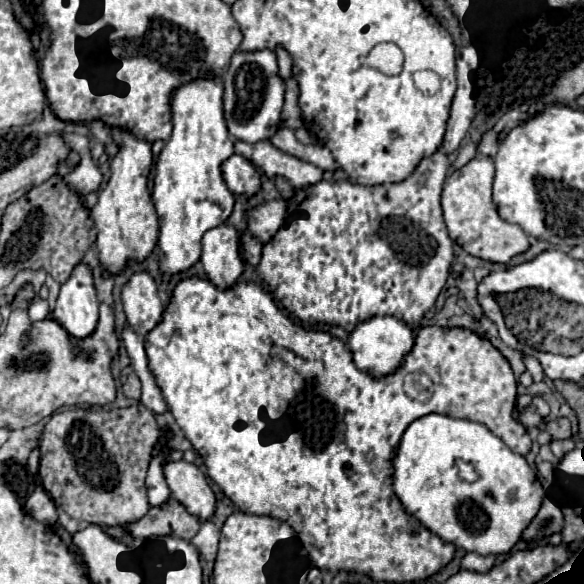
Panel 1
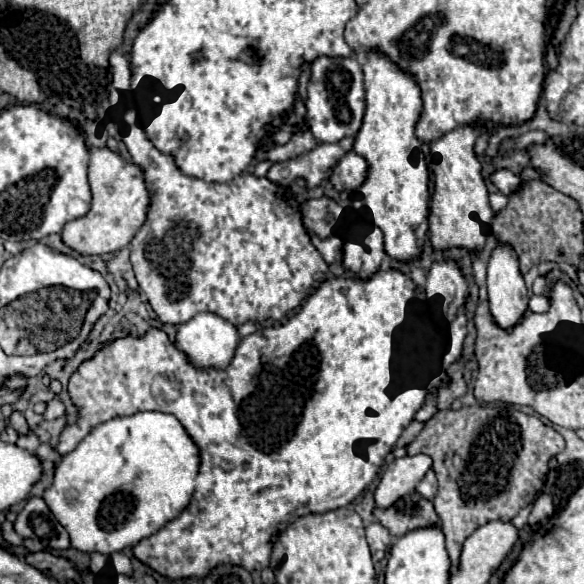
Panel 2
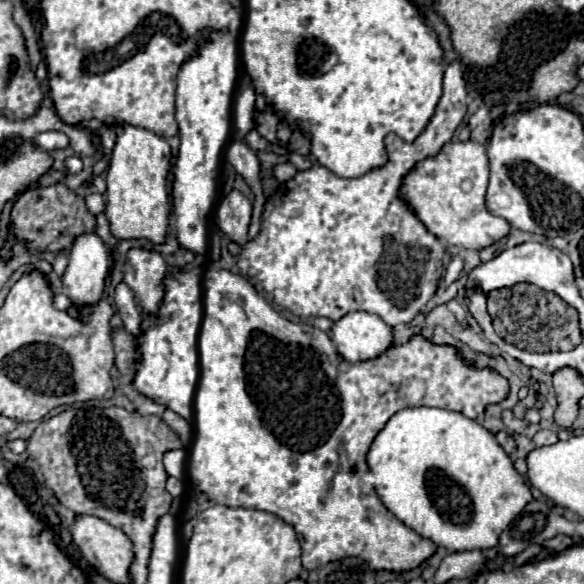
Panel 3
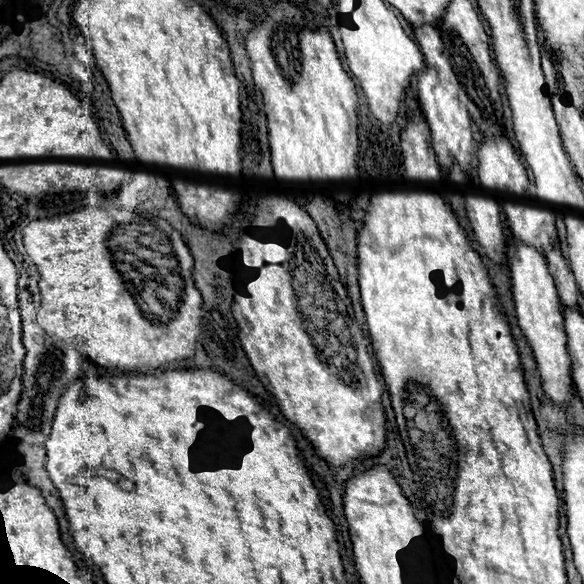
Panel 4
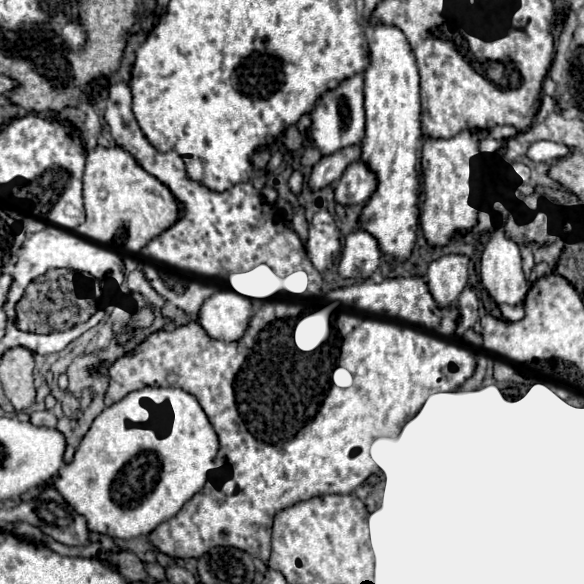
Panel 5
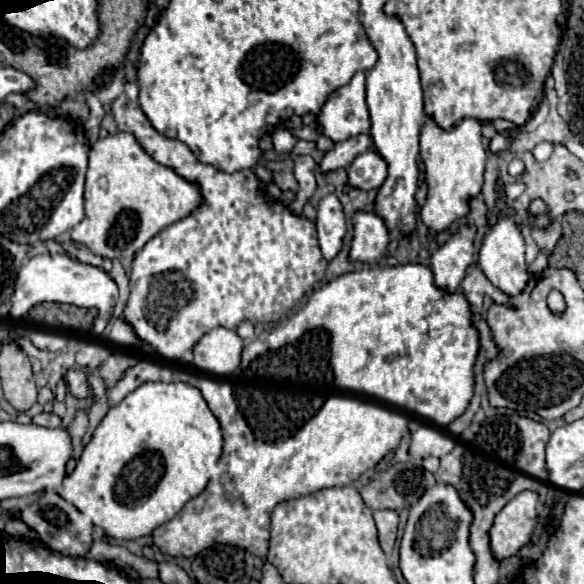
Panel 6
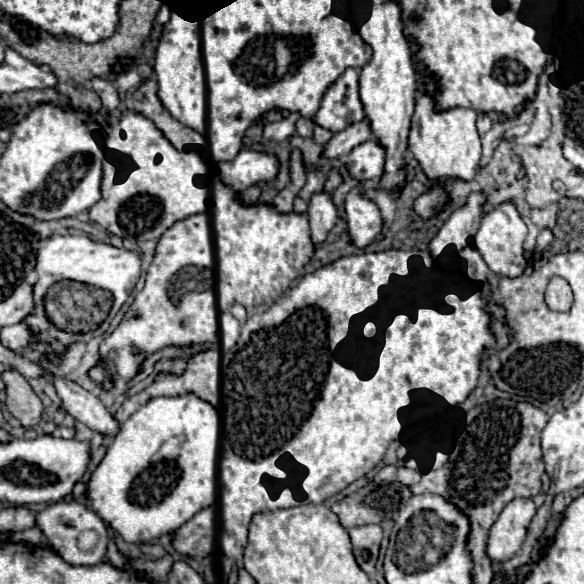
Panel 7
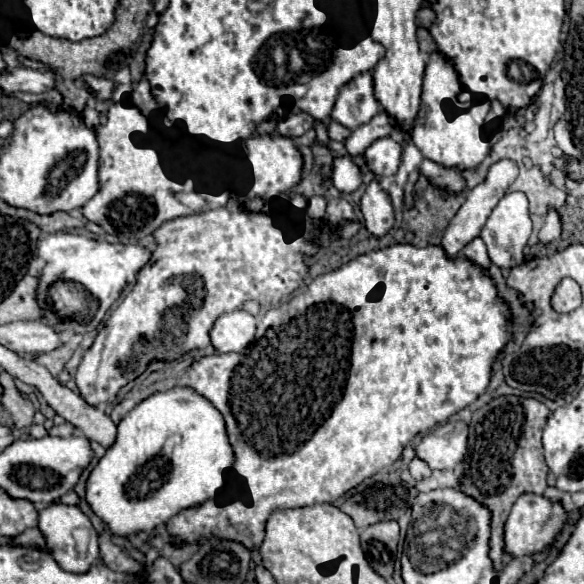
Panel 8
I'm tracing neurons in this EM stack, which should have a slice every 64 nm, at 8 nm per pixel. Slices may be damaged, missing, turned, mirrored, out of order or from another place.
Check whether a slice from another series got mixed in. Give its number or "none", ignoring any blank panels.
4

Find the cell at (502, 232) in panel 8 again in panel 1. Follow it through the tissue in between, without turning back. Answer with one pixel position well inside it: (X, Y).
(76, 310)

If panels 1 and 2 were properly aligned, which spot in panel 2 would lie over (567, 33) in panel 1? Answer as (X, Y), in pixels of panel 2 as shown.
(16, 33)

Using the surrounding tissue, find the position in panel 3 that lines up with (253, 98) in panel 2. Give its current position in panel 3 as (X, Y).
(317, 97)

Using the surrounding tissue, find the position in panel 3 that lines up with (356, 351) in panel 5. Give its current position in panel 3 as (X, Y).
(220, 365)

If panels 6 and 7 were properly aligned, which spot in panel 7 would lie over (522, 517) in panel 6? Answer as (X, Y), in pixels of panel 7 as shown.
(511, 528)

